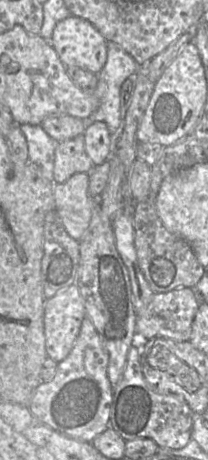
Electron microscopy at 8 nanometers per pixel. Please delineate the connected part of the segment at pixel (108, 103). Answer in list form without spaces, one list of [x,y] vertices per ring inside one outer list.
[[[107,41],[107,60],[99,72],[99,82],[95,95],[100,99],[98,109],[92,118],[106,123],[110,134],[114,134],[120,126],[121,101],[120,90],[122,83],[133,77],[139,64],[120,45]]]

